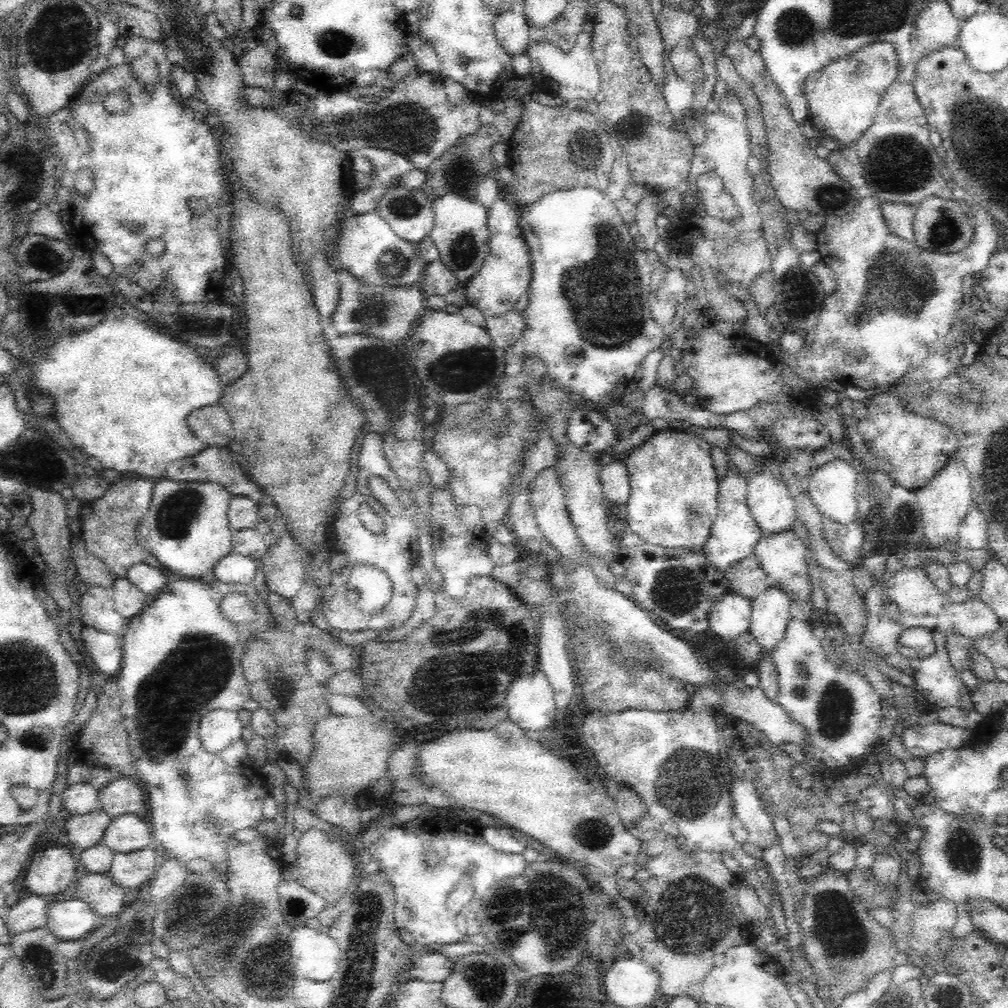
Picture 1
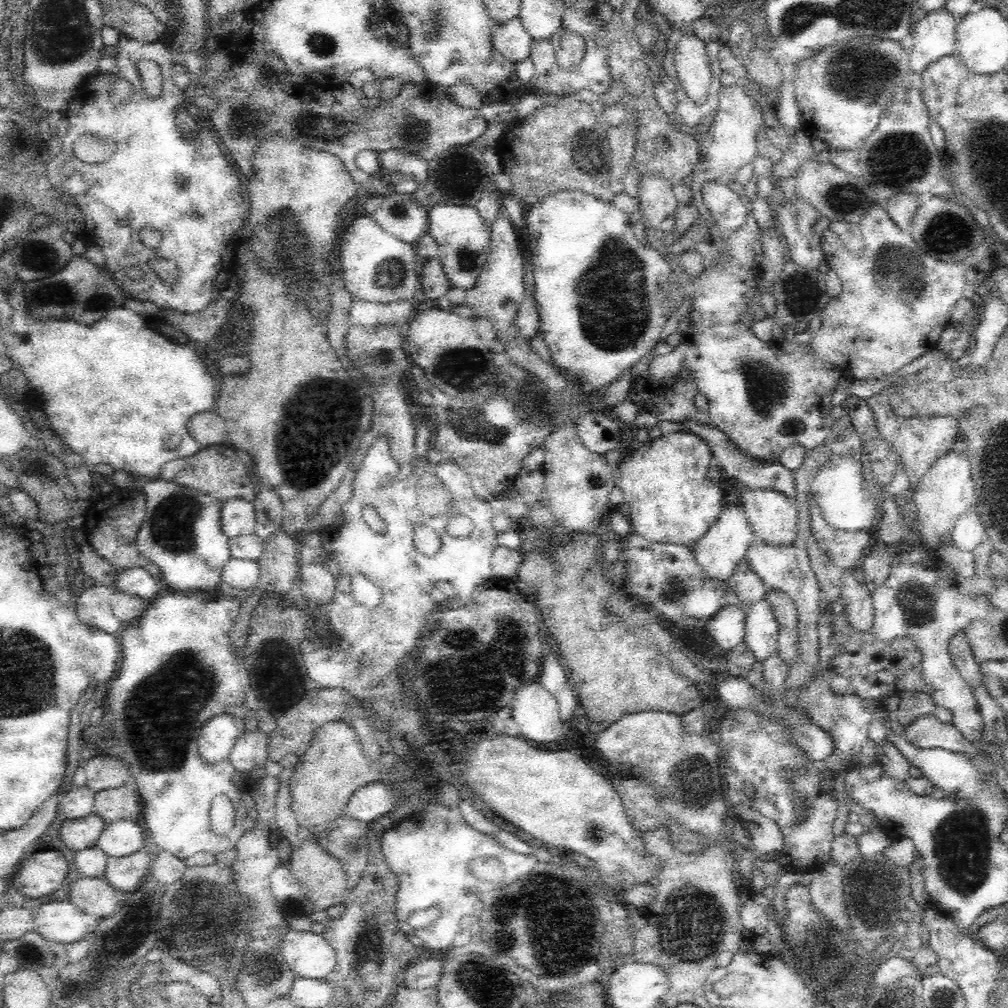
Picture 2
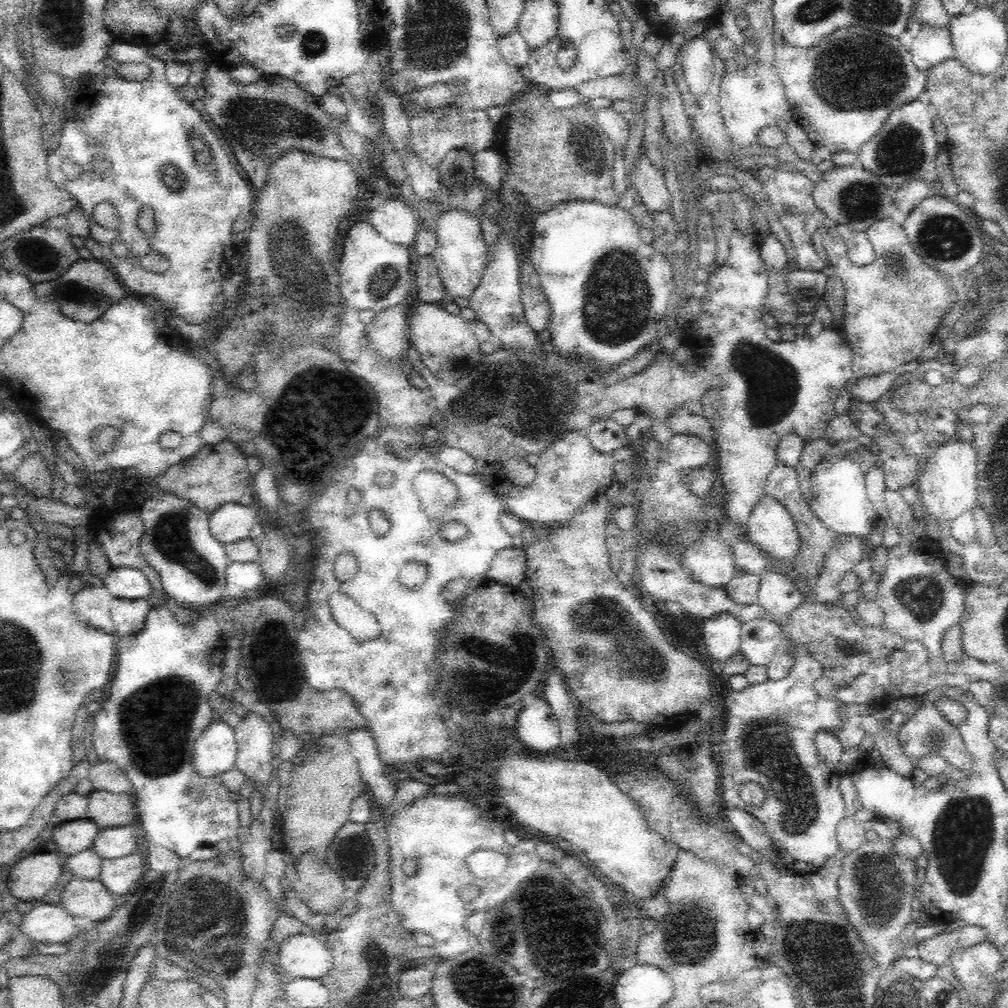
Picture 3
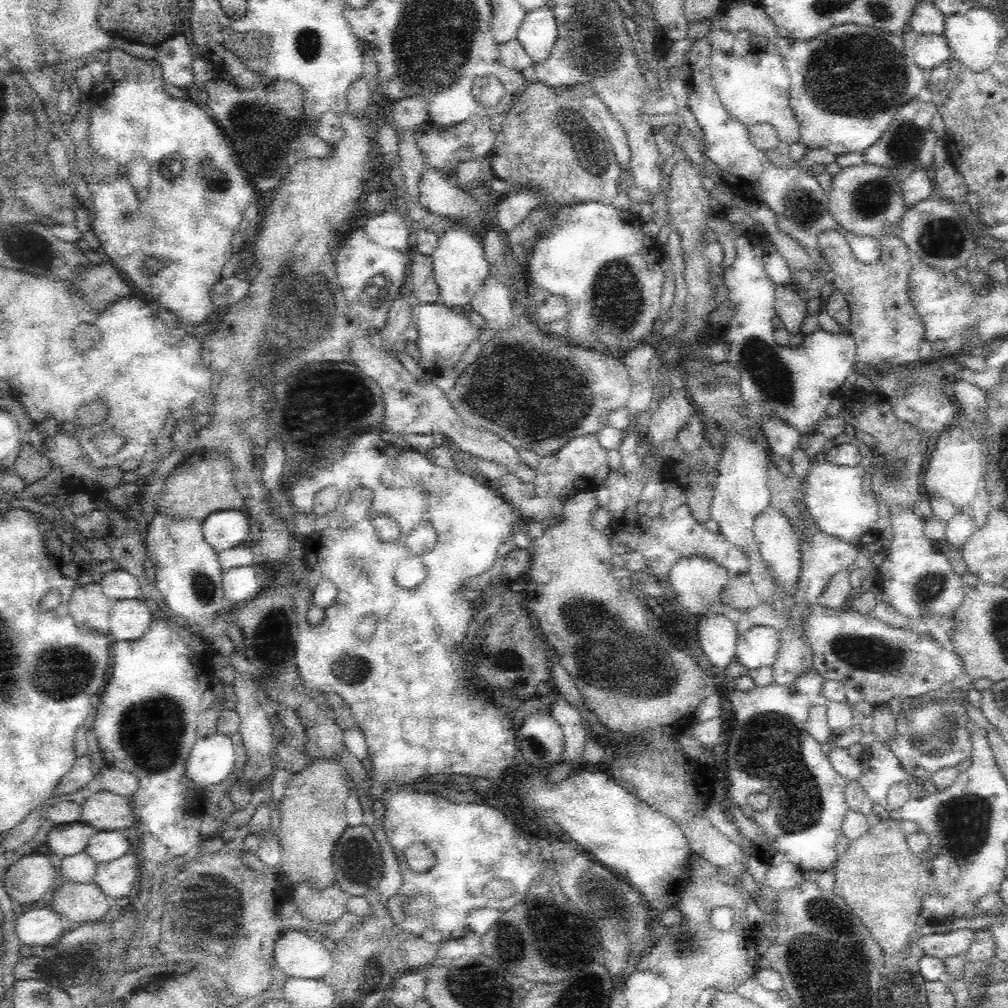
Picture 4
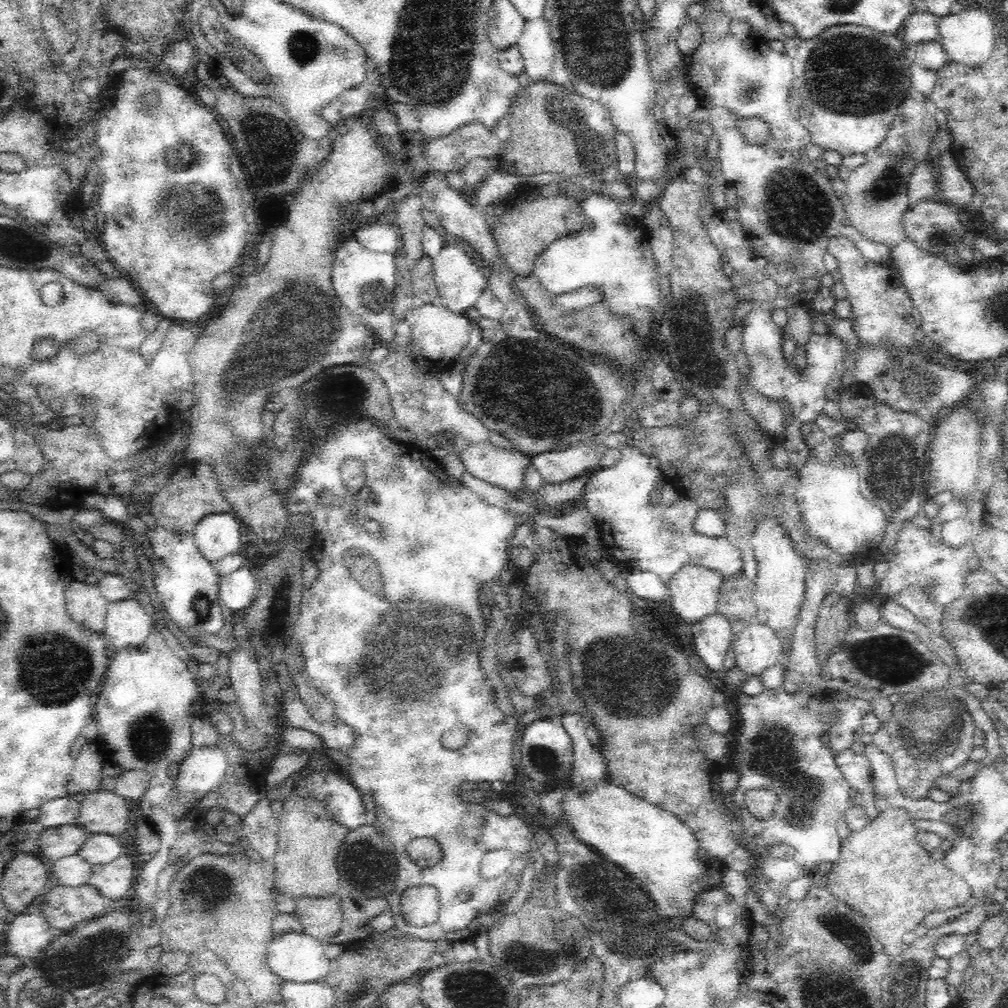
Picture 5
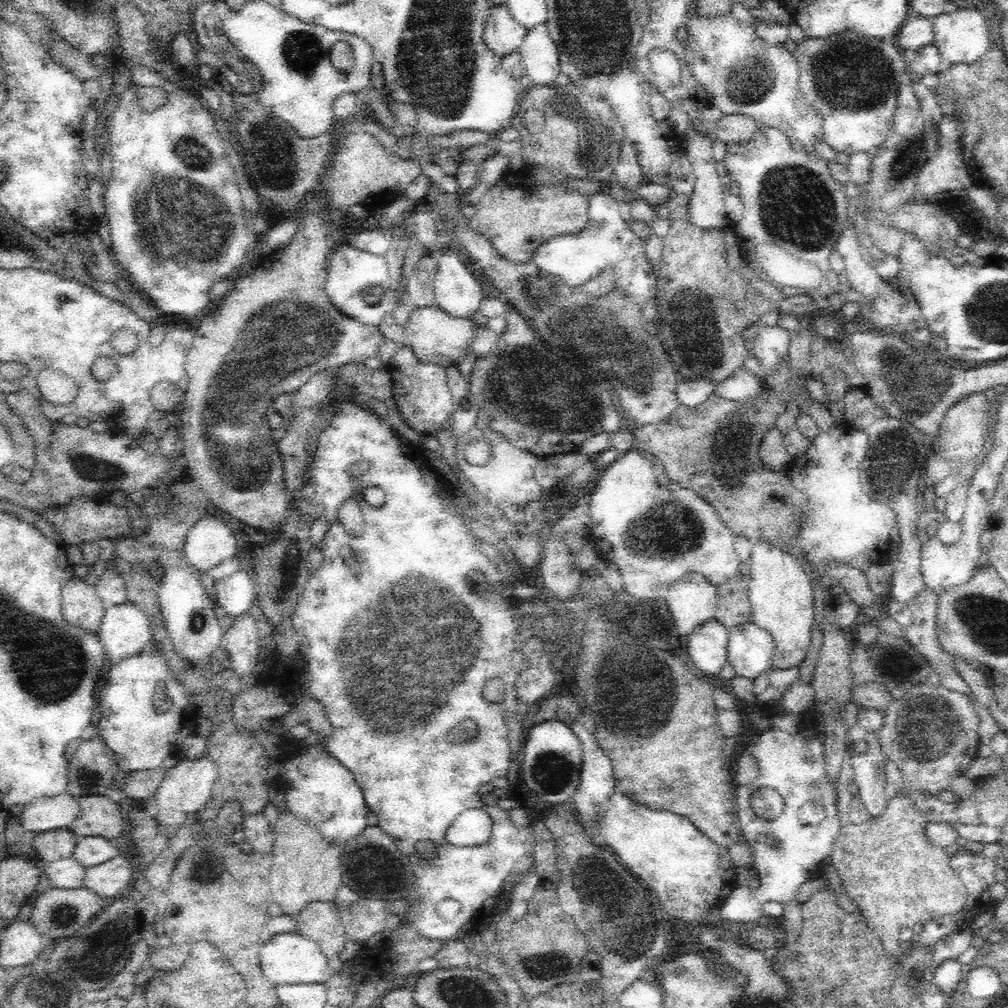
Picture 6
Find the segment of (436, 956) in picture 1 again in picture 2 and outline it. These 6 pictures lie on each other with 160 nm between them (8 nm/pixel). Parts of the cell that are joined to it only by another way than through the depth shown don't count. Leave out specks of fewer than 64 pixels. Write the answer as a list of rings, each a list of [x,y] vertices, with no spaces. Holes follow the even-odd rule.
[[[421,956],[418,961],[404,970],[400,985],[416,990],[435,987],[442,977],[442,970],[440,960],[436,960],[436,958],[424,960],[424,956]]]

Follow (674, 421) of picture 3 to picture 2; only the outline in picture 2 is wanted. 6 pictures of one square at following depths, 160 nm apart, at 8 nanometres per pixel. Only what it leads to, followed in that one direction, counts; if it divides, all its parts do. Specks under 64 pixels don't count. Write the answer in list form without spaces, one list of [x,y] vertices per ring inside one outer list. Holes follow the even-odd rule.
[[[692,420],[682,424],[684,425],[684,431],[692,432],[700,436],[708,444],[713,457],[711,464],[720,467],[724,477],[736,478],[738,482],[742,482],[744,489],[775,491],[795,502],[798,484],[794,478],[794,472],[785,468],[781,463],[766,462],[761,464],[760,462],[754,462],[752,458],[742,454],[736,445],[732,445],[728,441],[726,434],[720,428],[710,424],[704,425]]]

